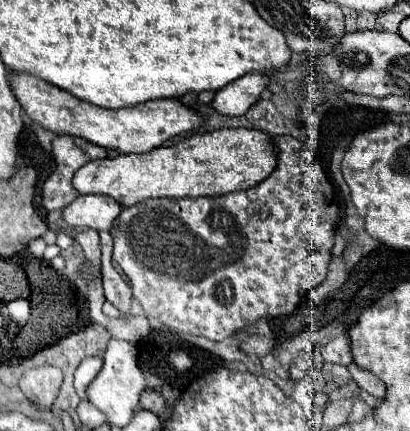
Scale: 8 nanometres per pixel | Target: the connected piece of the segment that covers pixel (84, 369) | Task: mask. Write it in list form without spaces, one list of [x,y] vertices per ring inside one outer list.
[[[89,357],[79,365],[79,369],[75,373],[75,389],[77,389],[77,395],[81,397],[81,401],[89,401],[85,389],[91,385],[93,377],[99,375],[101,367],[103,367],[103,357]]]

